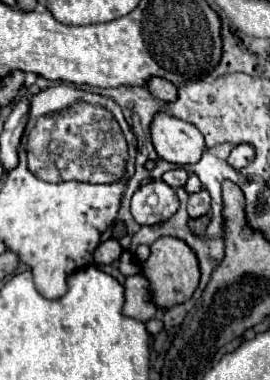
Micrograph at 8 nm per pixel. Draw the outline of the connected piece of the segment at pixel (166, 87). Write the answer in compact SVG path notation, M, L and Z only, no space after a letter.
M155 77L155 79L149 79L147 83L147 89L151 91L151 95L163 103L173 103L177 101L177 87L167 81L167 79L161 79L161 77Z

